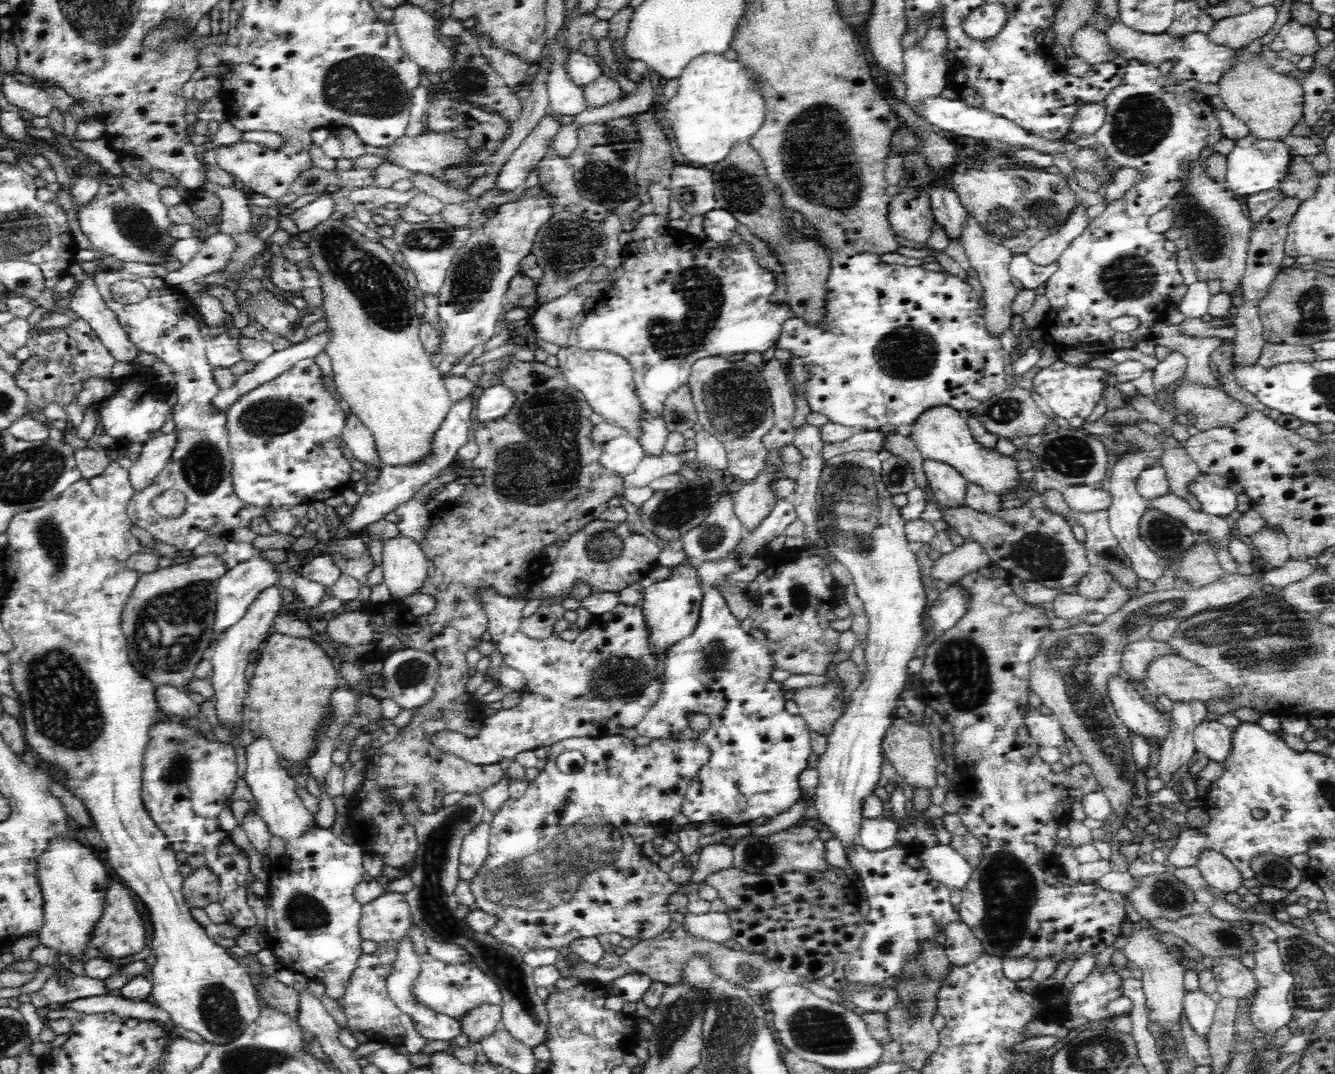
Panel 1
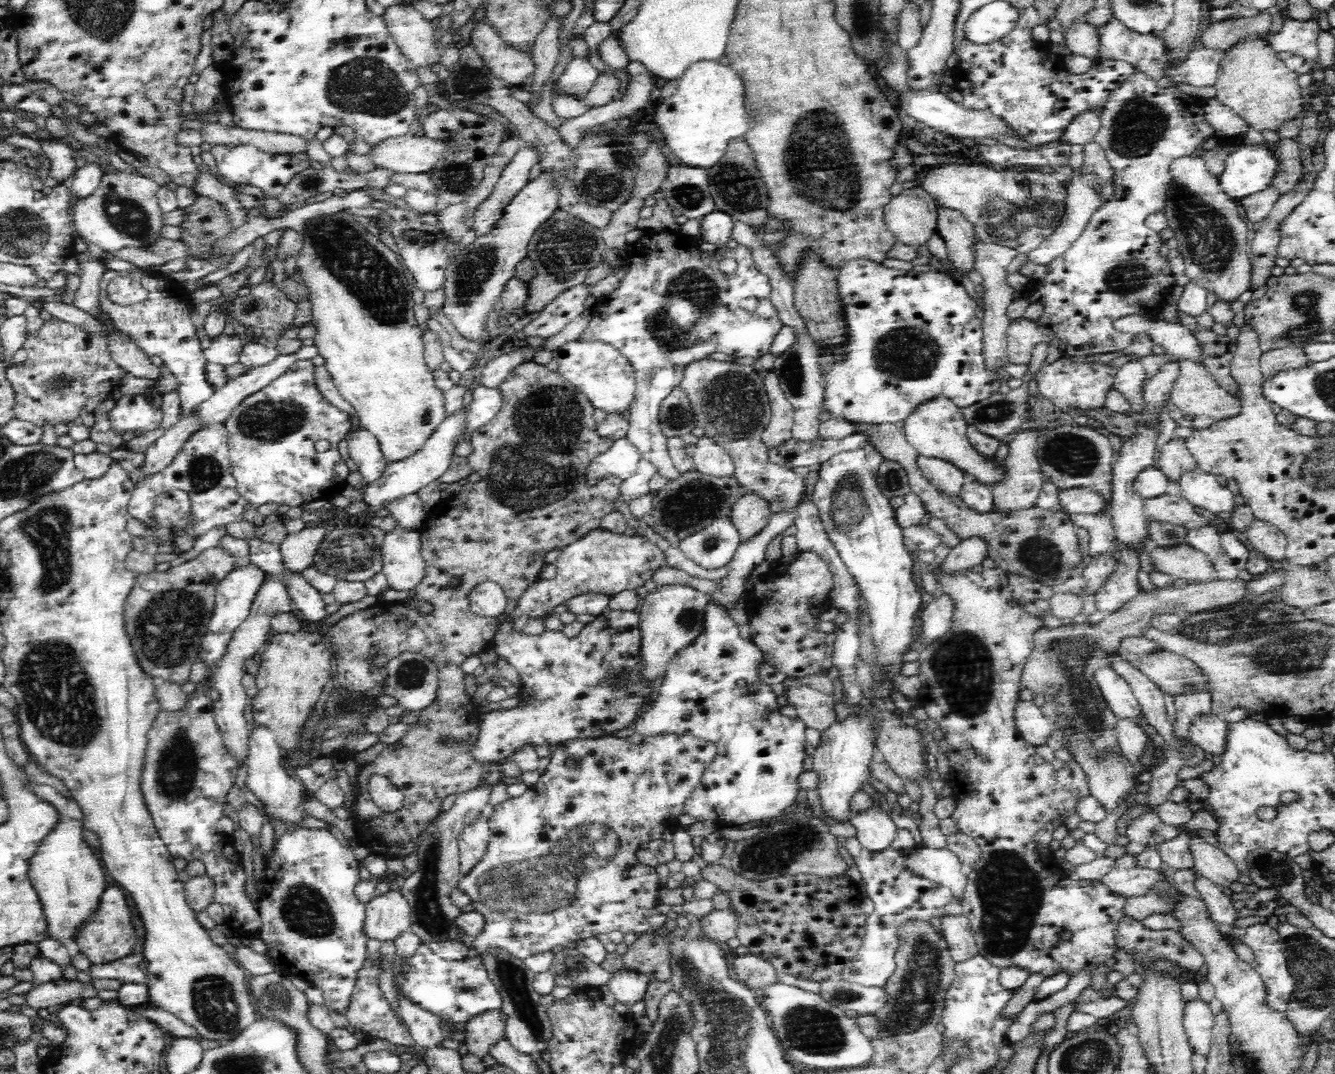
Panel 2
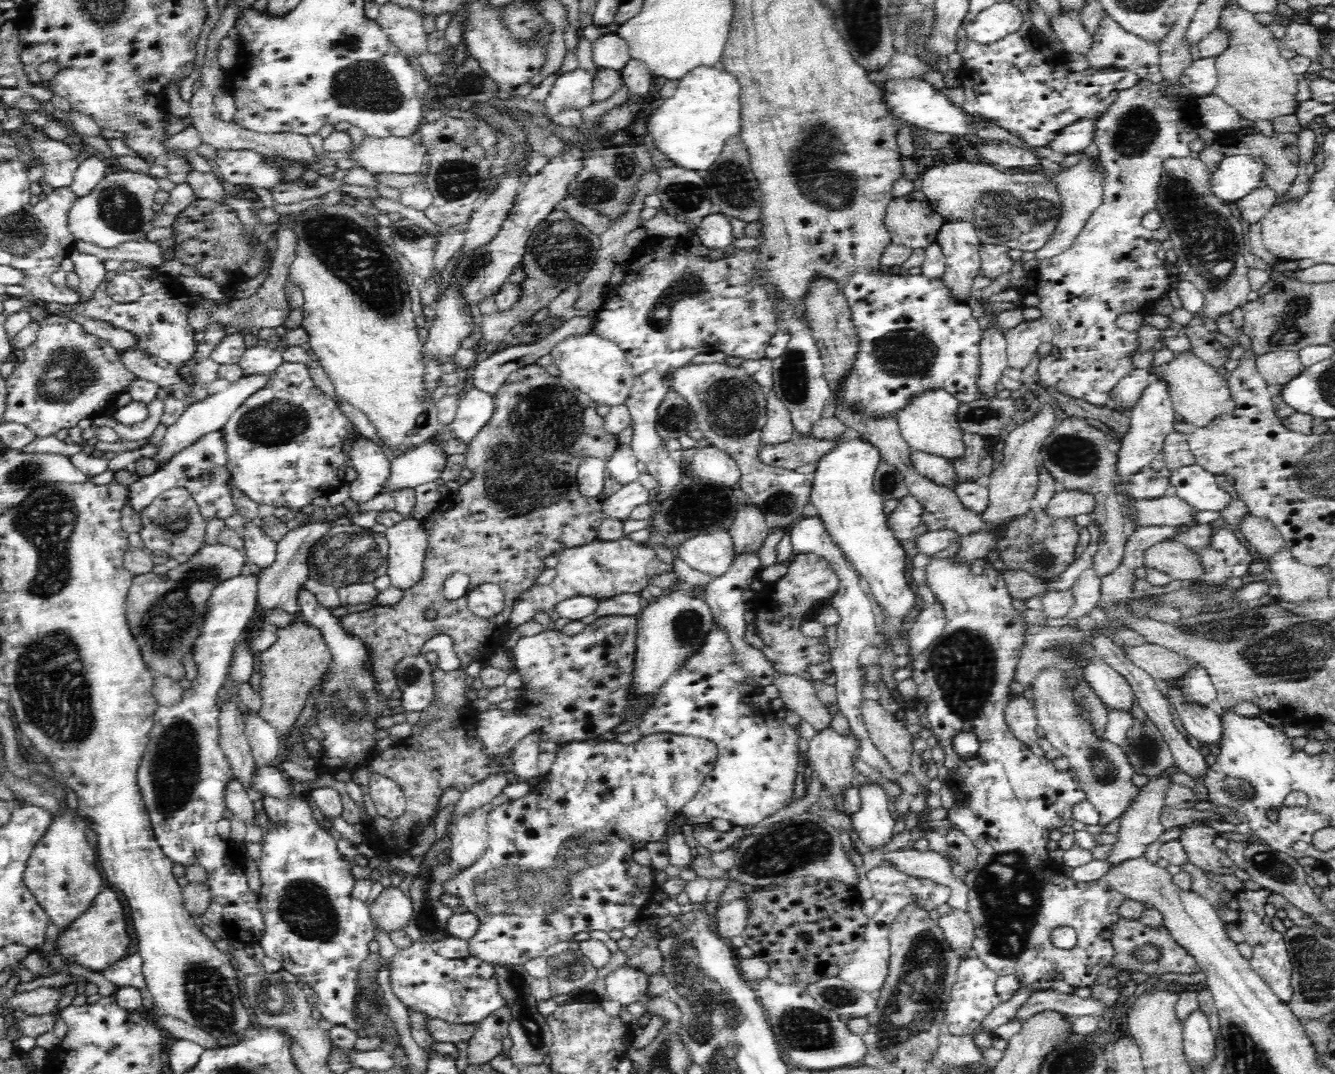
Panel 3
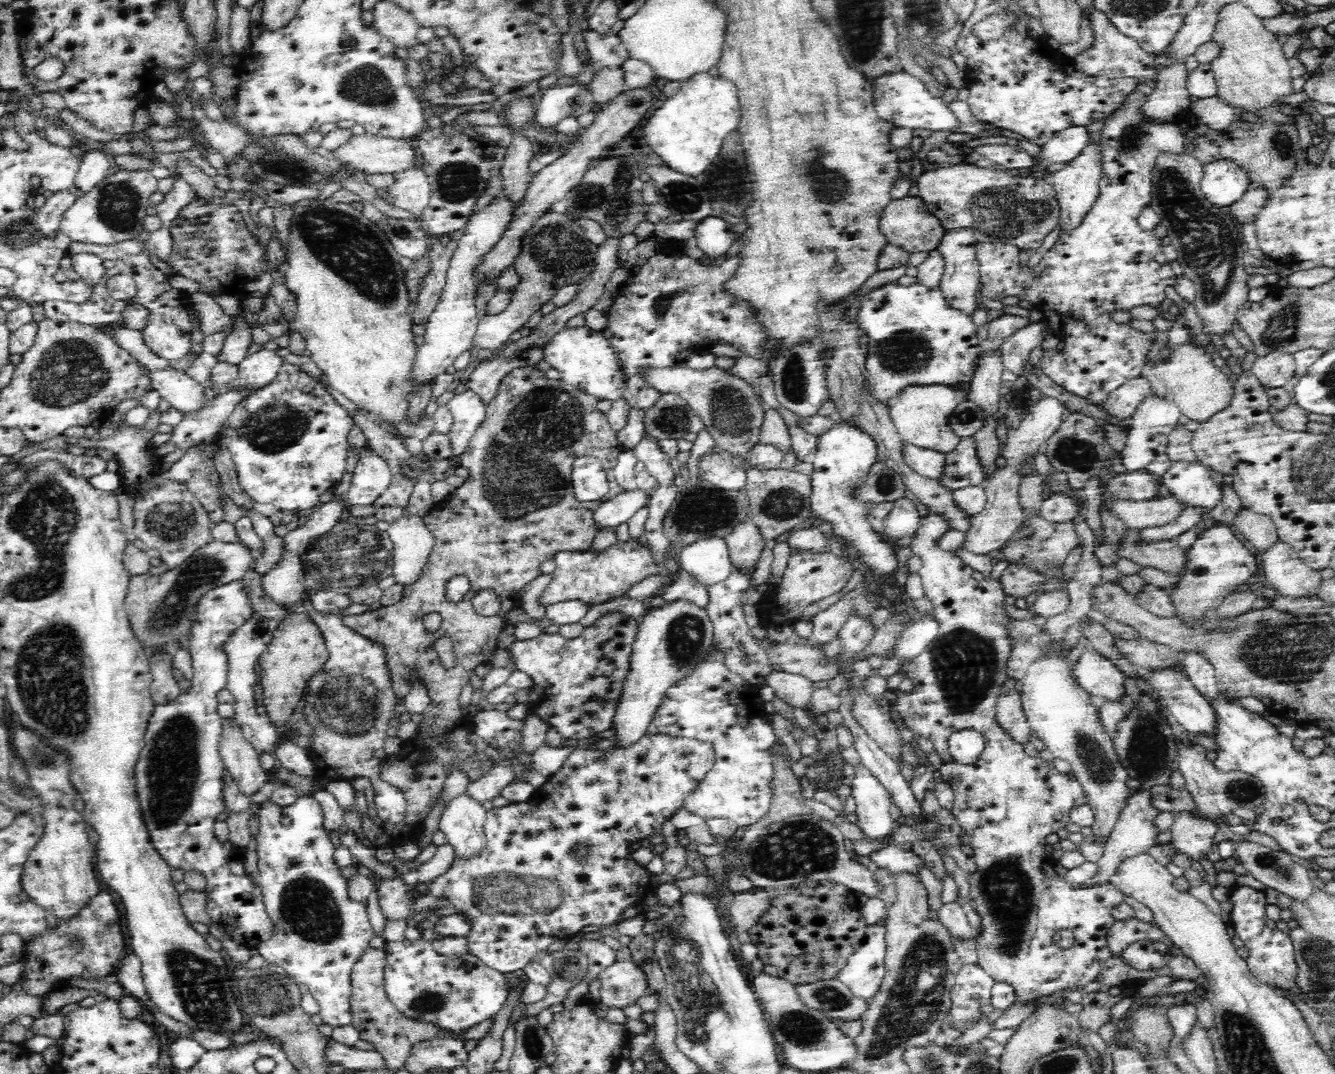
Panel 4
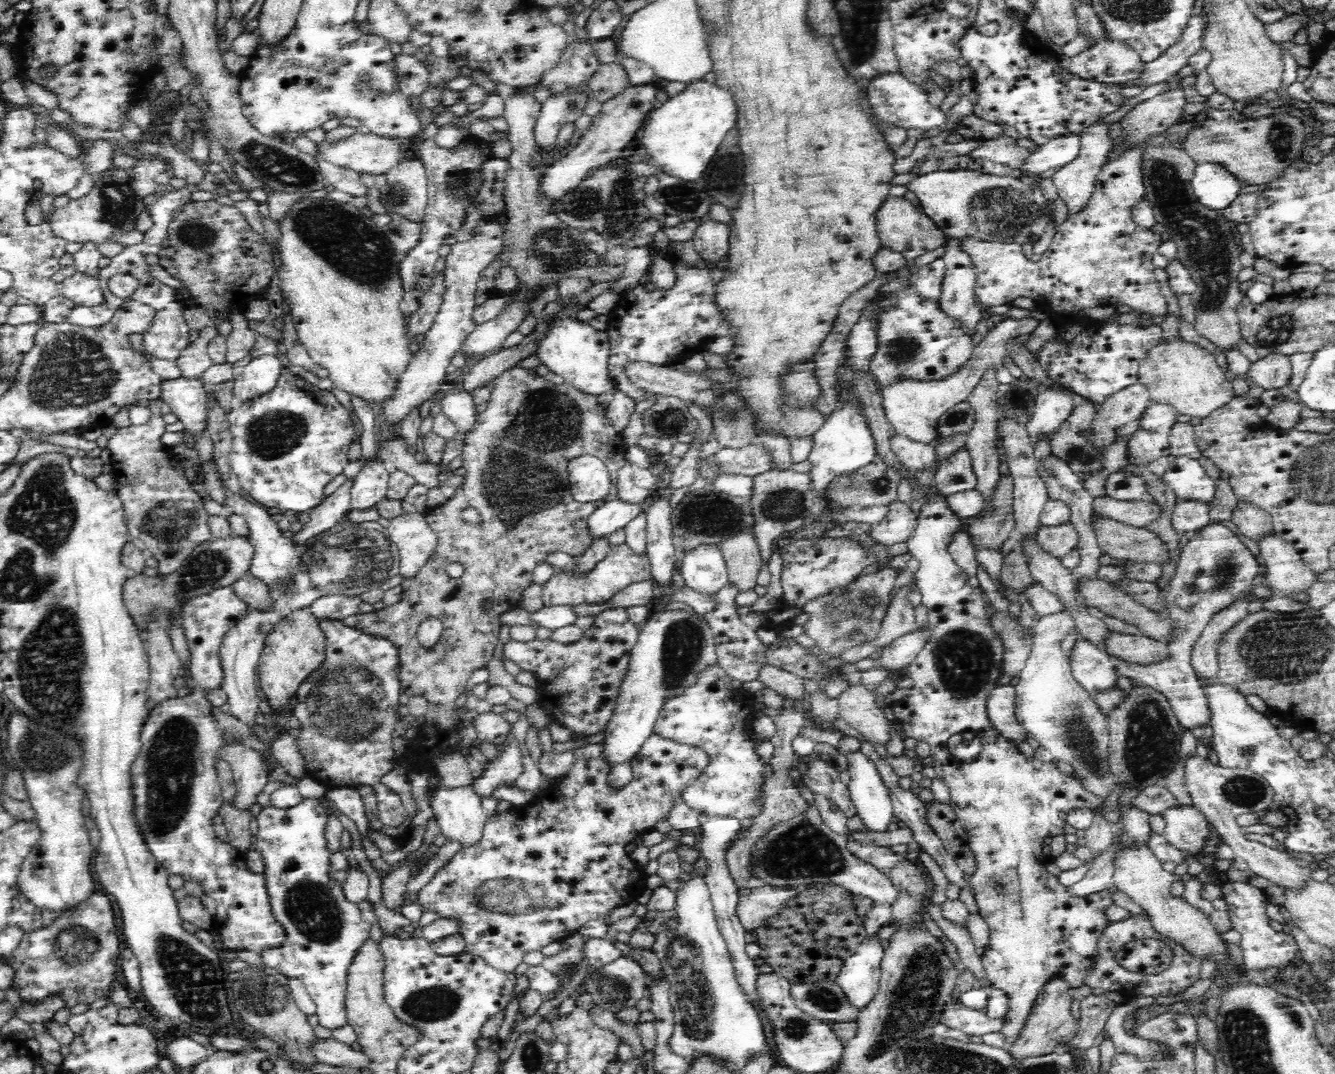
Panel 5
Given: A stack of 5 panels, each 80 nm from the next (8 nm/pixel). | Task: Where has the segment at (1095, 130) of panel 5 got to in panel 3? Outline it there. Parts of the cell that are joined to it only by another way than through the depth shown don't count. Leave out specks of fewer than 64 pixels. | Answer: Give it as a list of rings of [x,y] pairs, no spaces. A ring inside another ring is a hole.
[[[1083,154],[1083,159],[1076,166],[1070,166],[1065,171],[1057,174],[1052,174],[1052,179],[1056,181],[1056,187],[1060,192],[1060,198],[1062,203],[1062,213],[1059,217],[1057,228],[1051,234],[1051,237],[1046,241],[1046,244],[1035,250],[1033,255],[1038,261],[1044,260],[1056,256],[1064,249],[1068,249],[1073,238],[1084,229],[1088,218],[1099,208],[1103,200],[1103,186],[1101,180],[1101,174],[1096,171],[1094,167],[1095,161],[1090,160],[1089,156]]]

